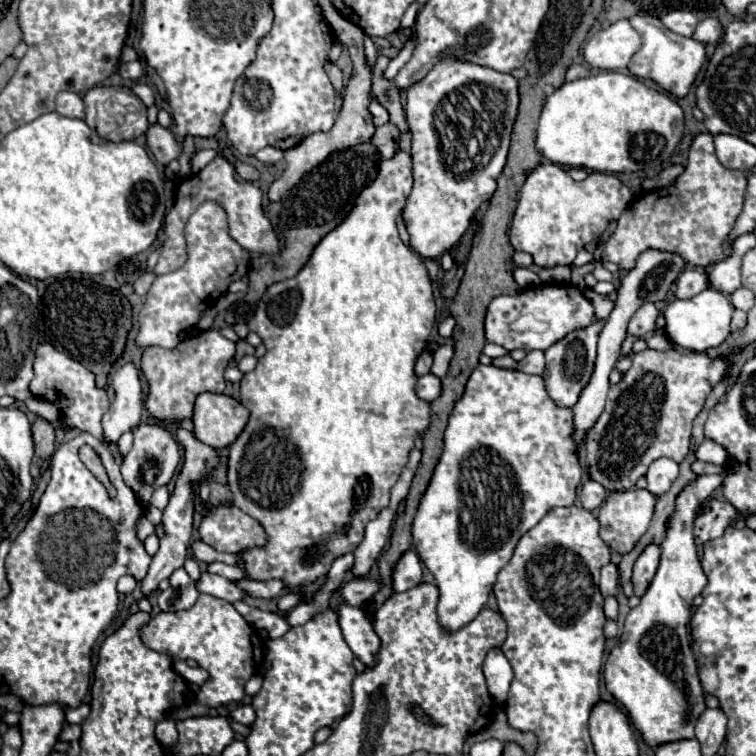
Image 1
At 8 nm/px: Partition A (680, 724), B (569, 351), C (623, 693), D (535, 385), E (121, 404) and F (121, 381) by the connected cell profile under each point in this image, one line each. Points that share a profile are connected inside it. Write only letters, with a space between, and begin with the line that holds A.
A C
B
D
E F

